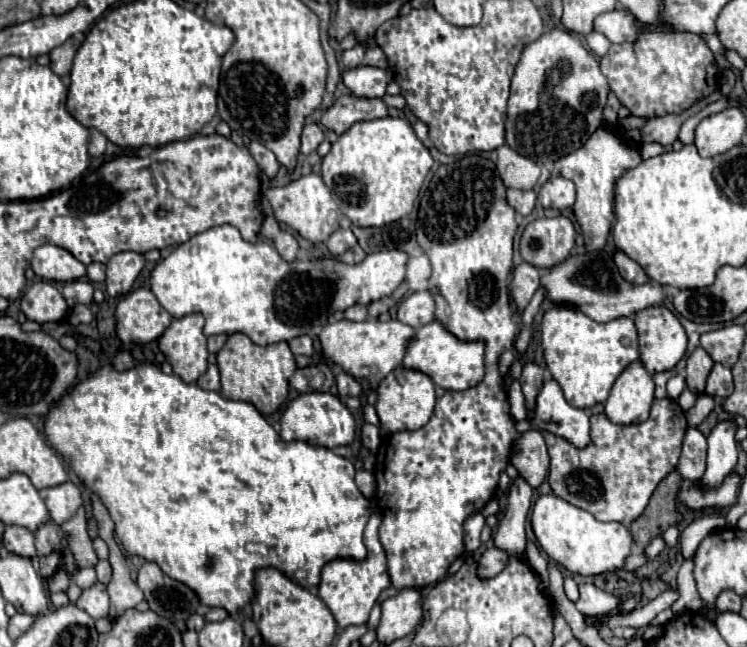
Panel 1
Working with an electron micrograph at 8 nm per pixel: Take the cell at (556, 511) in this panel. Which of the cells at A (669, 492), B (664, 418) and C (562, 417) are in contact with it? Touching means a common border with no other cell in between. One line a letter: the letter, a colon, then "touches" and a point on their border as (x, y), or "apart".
A: touches (630, 532)
B: touches (588, 511)
C: apart

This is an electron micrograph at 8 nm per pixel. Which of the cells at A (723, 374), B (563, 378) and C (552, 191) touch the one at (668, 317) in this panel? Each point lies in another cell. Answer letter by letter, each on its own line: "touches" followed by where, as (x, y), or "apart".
A: apart
B: touches (637, 337)
C: apart

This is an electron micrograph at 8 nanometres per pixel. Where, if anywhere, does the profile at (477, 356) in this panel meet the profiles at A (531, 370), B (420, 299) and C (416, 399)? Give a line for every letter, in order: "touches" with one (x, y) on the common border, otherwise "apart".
A: apart
B: touches (426, 324)
C: touches (420, 371)

